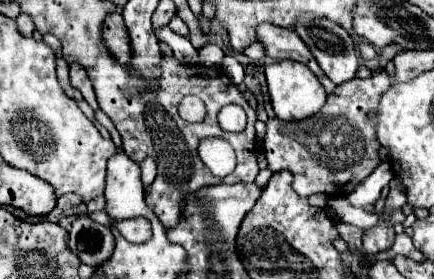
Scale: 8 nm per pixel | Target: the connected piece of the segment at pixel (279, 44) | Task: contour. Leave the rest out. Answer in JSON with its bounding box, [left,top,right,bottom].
[257,24,323,78]

